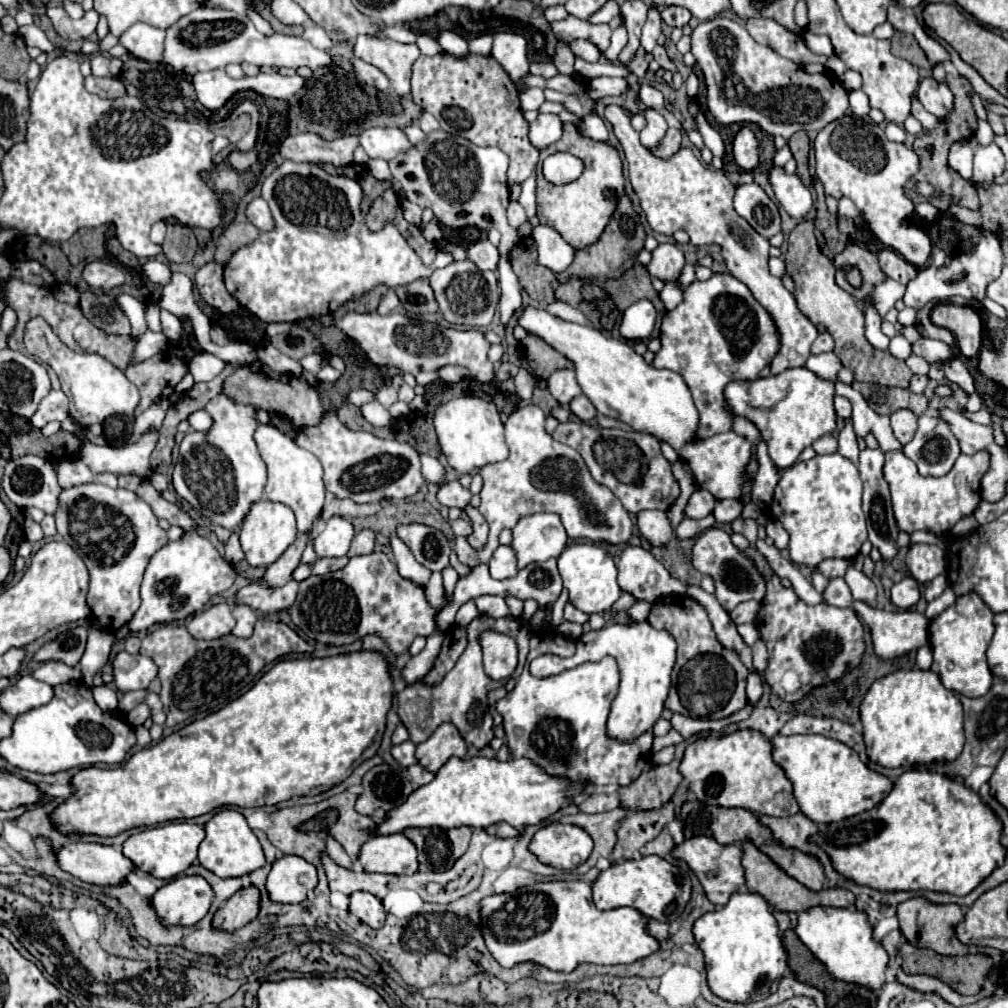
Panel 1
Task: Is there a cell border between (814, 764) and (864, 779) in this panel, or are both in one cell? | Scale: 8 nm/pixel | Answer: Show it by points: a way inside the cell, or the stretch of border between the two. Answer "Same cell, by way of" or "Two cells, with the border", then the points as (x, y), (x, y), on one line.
Same cell, by way of (812, 770)

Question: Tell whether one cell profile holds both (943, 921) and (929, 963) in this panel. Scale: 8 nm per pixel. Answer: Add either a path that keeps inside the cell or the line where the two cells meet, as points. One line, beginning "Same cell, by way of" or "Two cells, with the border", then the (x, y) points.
Two cells, with the border (907, 942), (922, 949), (933, 950), (934, 953), (940, 954), (942, 957), (965, 957), (975, 954), (986, 954), (994, 960), (994, 963)

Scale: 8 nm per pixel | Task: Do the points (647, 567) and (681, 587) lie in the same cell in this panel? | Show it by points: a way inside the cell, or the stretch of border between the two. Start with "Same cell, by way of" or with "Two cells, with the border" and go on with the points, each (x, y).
Same cell, by way of (659, 569), (669, 584)

